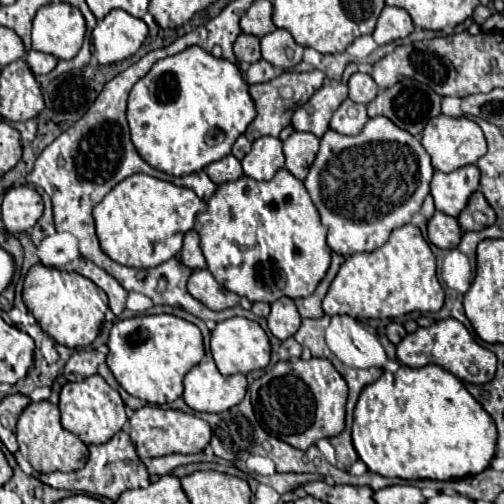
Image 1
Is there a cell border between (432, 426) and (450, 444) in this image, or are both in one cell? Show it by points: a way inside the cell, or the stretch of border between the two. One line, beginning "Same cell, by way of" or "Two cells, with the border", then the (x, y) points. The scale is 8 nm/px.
Same cell, by way of (439, 437)

